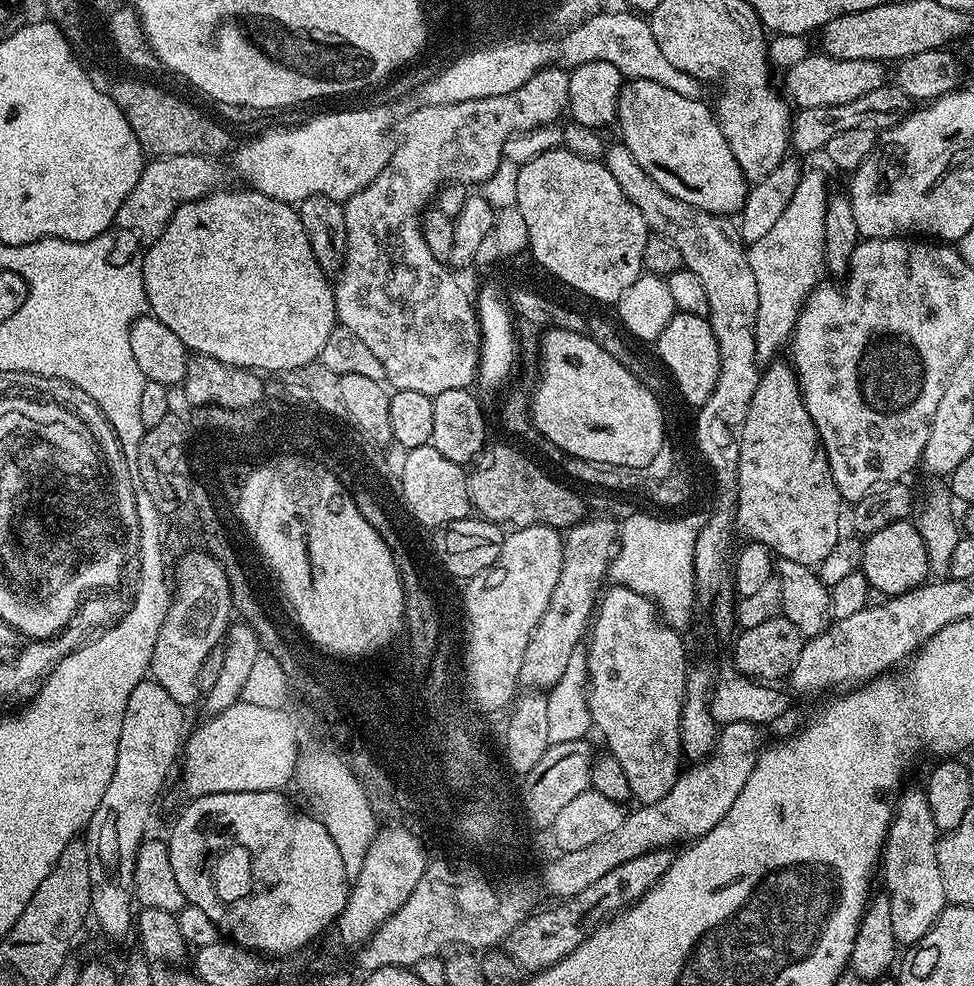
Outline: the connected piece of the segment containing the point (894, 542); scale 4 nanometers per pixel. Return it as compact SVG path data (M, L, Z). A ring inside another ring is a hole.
M911 519L894 522L894 526L885 526L863 541L860 549L859 571L864 573L869 589L873 593L881 592L881 597L902 596L911 588L919 588L929 579L926 542L917 525Z

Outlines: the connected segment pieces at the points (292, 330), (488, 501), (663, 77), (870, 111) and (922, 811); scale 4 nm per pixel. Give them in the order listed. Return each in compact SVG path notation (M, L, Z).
M255 190L247 191L232 192L229 196L212 194L203 200L189 200L188 203L177 208L163 234L153 244L147 245L145 252L148 253L140 264L140 273L144 279L144 293L148 299L151 315L166 326L170 326L170 330L178 334L185 348L193 353L218 358L218 362L233 364L236 368L259 370L261 373L287 374L315 361L319 357L326 338L330 336L333 328L337 327L334 288L329 277L318 266L314 258L314 250L310 250L310 238L306 238L306 230L302 230L299 211L286 200L275 200Z
M508 444L485 447L474 467L473 472L467 473L468 502L479 519L504 526L513 524L516 528L540 524L557 530L567 530L585 519L584 500L578 493L547 476L530 457Z
M602 10L592 13L584 21L565 31L568 33L561 38L556 48L555 65L565 70L571 70L587 61L602 60L610 62L612 66L617 66L621 77L625 79L658 82L659 85L666 86L667 89L674 90L683 97L699 99L703 88L701 81L684 71L678 71L661 53L661 47L658 46L647 19L633 11L623 11Z
M885 86L870 90L870 94L862 94L862 98L854 98L854 102L842 102L834 106L810 106L801 108L790 120L790 144L800 152L819 153L834 138L834 134L843 134L845 130L870 128L883 130L894 127L904 119L910 111L910 101L894 86Z
M923 787L906 788L899 793L894 805L892 823L888 825L888 839L884 841L882 853L884 884L889 888L890 919L894 925L894 938L900 946L919 942L938 922L948 904L946 890L942 886L942 870L938 870L938 829L934 814L930 814L928 793Z

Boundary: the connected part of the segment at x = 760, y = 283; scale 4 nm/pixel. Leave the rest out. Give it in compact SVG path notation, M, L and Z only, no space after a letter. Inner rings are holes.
M805 171L793 197L770 232L747 249L748 261L758 288L756 314L756 363L773 363L780 340L791 337L796 315L821 279L824 262L824 209L828 188L820 172Z

